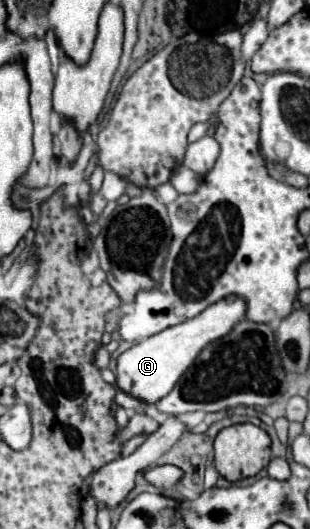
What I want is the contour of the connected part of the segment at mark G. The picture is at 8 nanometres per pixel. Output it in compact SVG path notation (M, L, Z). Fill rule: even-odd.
M227 296L211 304L211 308L205 308L199 316L145 338L117 358L117 386L145 400L147 404L155 404L157 400L161 400L161 396L167 396L173 390L177 380L187 372L187 368L195 362L203 348L227 336L245 318L245 314L245 300L239 296Z

